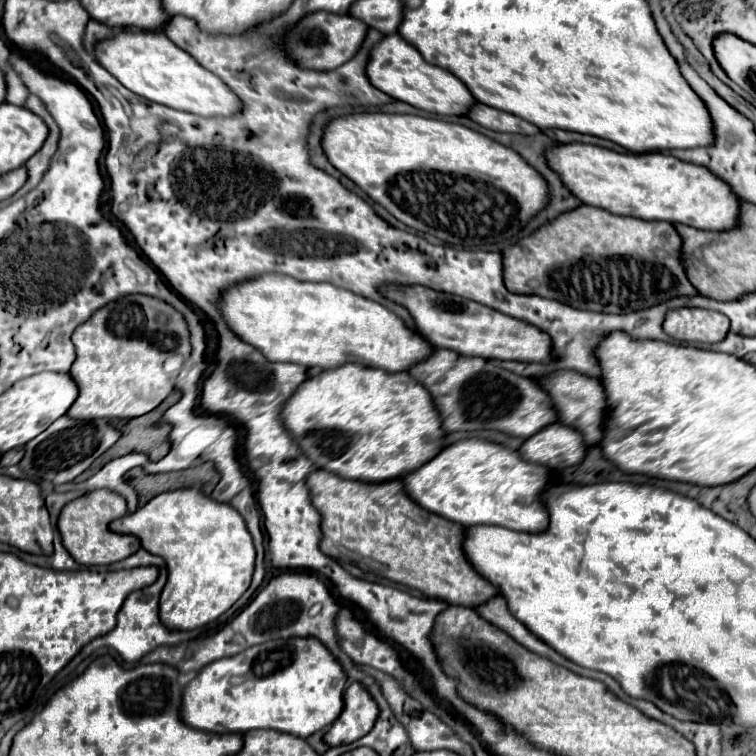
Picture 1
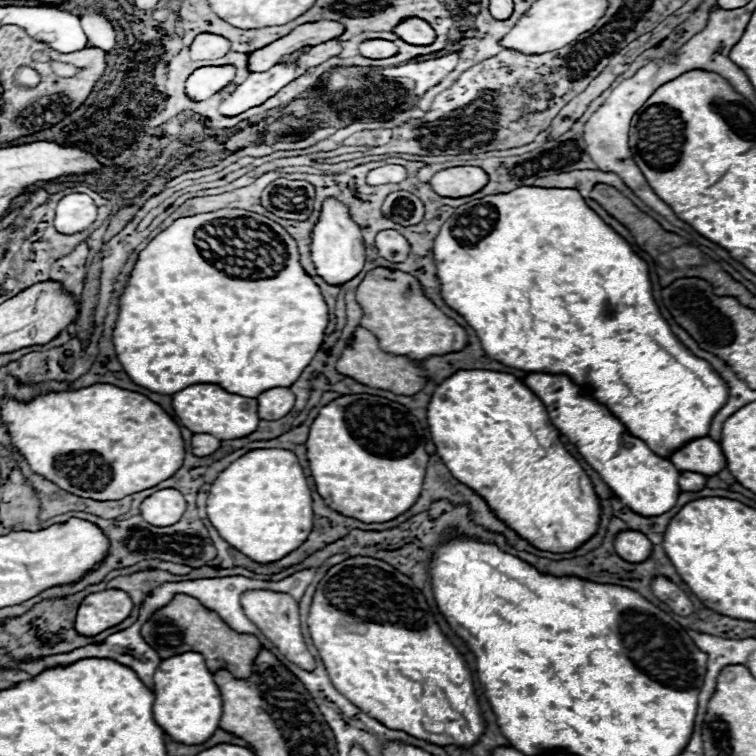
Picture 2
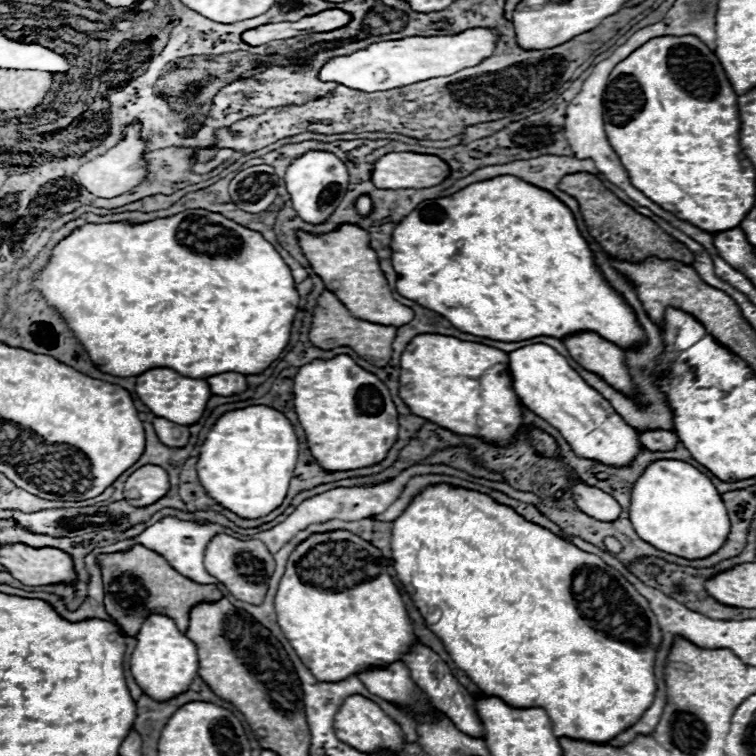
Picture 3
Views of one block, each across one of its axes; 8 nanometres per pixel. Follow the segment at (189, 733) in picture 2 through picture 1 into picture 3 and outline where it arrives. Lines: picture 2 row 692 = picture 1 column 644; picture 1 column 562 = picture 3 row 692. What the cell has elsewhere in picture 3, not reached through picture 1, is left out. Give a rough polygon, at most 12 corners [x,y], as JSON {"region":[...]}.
{"region":[[166,616],[146,618],[130,672],[166,702],[198,676],[196,644]]}

